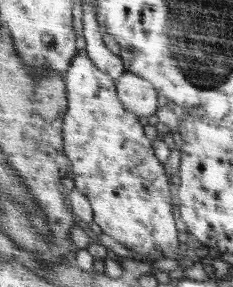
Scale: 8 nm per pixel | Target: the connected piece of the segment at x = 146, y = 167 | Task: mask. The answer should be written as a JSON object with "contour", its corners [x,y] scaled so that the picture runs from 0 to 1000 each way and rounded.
{"contour":[[[365,174],[326,192],[266,275],[292,341],[292,390],[270,408],[279,544],[322,606],[322,655],[391,711],[399,767],[438,812],[657,913],[760,899],[768,826],[708,589],[657,533],[597,408],[519,359],[498,279],[433,247]]]}

